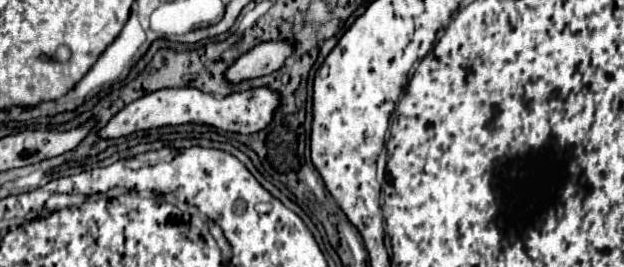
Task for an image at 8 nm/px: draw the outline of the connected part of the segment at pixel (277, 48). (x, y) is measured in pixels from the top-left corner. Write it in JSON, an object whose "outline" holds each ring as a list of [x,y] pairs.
{"outline":[[[276,40],[276,42],[262,42],[242,54],[234,66],[226,72],[226,78],[230,82],[240,82],[246,78],[258,78],[272,74],[284,66],[288,58],[294,56],[296,44],[288,40]]]}

